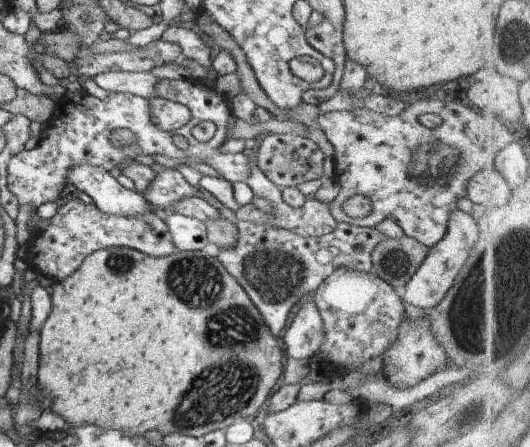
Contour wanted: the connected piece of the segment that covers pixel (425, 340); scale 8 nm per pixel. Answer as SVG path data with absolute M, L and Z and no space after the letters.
M427 314L411 321L404 318L398 326L397 336L391 346L381 356L386 373L388 384L399 390L410 389L418 385L420 381L427 378L430 374L442 371L448 361L445 356L444 348L434 339L430 330L430 315Z

